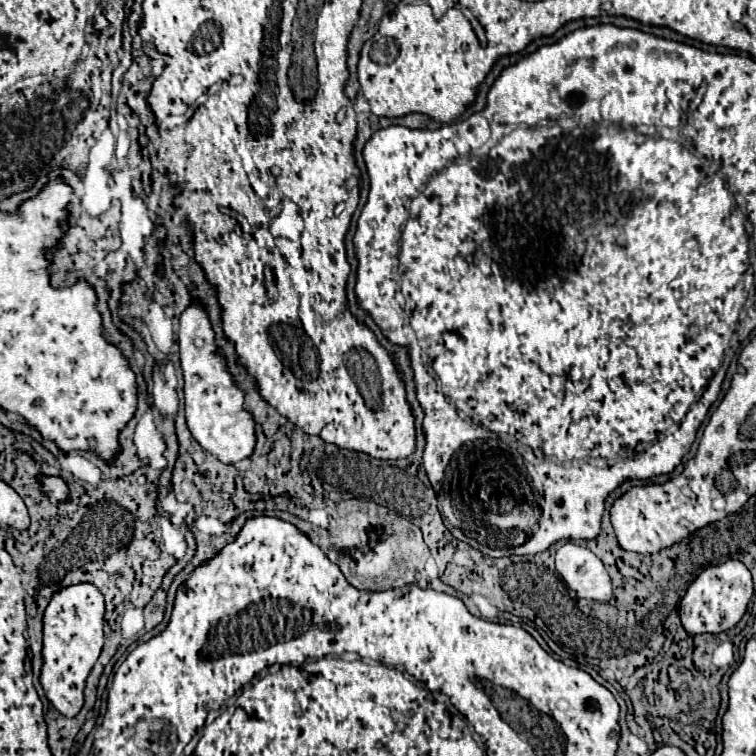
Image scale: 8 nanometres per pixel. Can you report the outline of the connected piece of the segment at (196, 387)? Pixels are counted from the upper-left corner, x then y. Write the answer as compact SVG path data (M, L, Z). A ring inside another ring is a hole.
M193 301L181 315L179 323L179 357L183 369L185 413L193 437L203 449L213 453L223 463L237 463L249 457L255 449L255 425L251 415L243 409L243 391L237 389L229 375L225 361L215 349L213 329L207 311Z

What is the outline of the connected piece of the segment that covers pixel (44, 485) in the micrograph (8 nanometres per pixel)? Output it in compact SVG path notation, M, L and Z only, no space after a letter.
M39 473L35 479L37 479L37 483L39 483L43 495L47 495L49 499L55 499L55 501L59 501L59 503L69 501L71 491L69 491L67 483L63 481L63 477L59 477L59 475L43 475L43 473Z

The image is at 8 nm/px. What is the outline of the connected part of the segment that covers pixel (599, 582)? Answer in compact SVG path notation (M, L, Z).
M567 541L557 549L555 565L567 587L579 597L593 601L611 599L611 579L603 563L589 549Z

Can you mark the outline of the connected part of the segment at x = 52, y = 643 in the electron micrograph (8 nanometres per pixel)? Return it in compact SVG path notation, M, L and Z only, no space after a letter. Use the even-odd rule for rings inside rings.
M77 583L55 591L43 613L43 665L39 681L49 703L65 717L75 717L83 707L85 679L103 647L103 615L103 595L93 583Z

